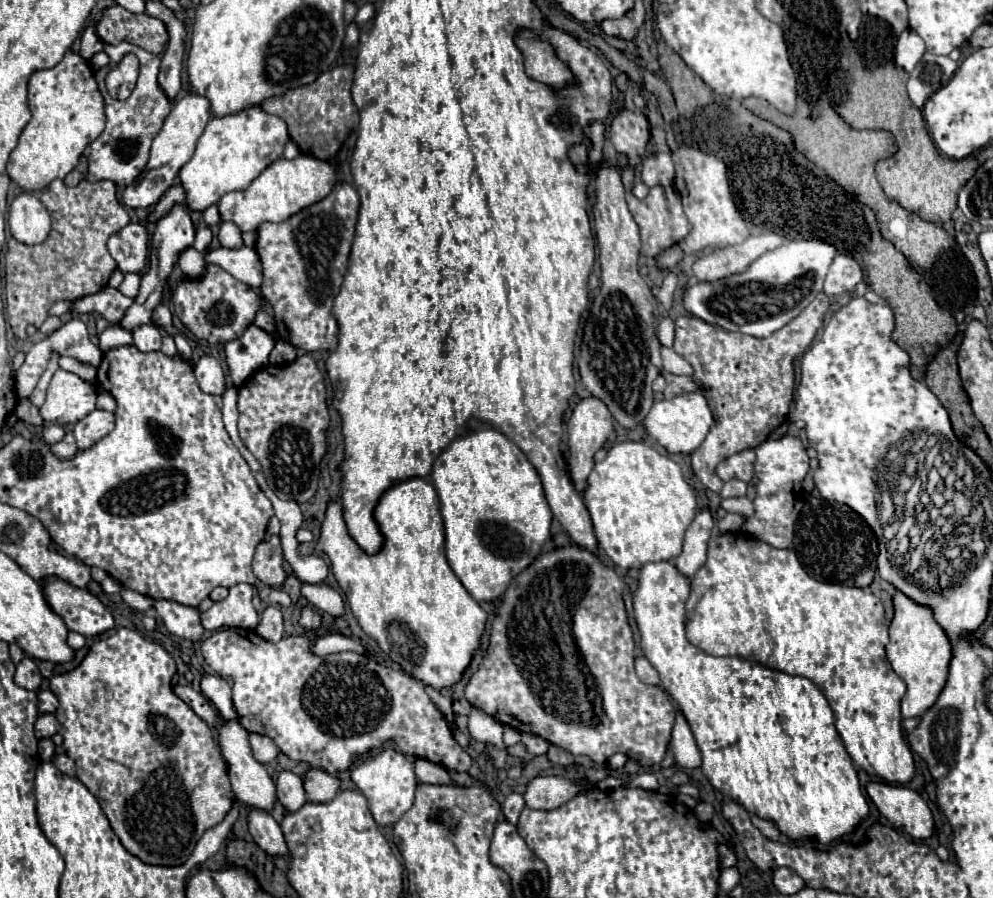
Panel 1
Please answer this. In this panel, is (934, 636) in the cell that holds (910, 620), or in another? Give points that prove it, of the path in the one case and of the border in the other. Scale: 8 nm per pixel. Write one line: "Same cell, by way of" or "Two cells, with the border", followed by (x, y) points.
Same cell, by way of (920, 616)

